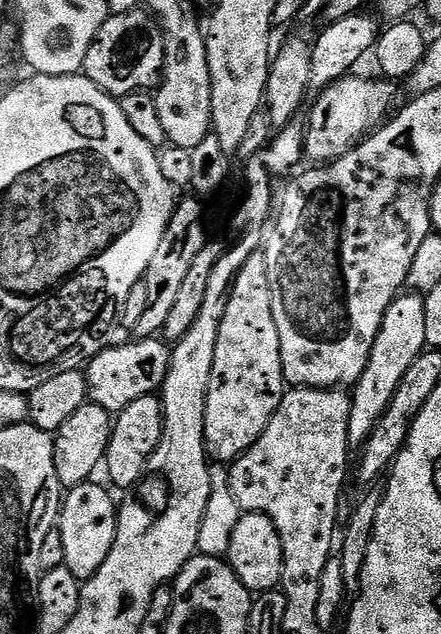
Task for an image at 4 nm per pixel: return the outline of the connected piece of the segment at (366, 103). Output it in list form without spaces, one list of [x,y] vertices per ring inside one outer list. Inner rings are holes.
[[[349,75],[340,78],[319,94],[320,97],[312,105],[312,114],[306,120],[306,132],[304,134],[304,155],[312,163],[331,163],[337,161],[342,155],[356,148],[365,137],[380,128],[382,122],[389,116],[388,108],[396,97],[396,89],[391,80],[379,79],[375,81],[372,77],[356,77]]]

